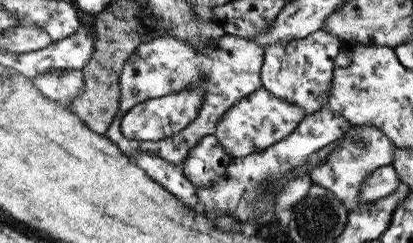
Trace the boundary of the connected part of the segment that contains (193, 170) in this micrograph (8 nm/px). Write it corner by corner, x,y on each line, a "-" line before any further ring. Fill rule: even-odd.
214,134
205,136
201,142
197,144
189,152
189,157
181,164
184,175
189,181
192,181
195,187
212,187
214,183
218,183
218,179
225,178
226,171
232,161
233,156
221,144
219,138

